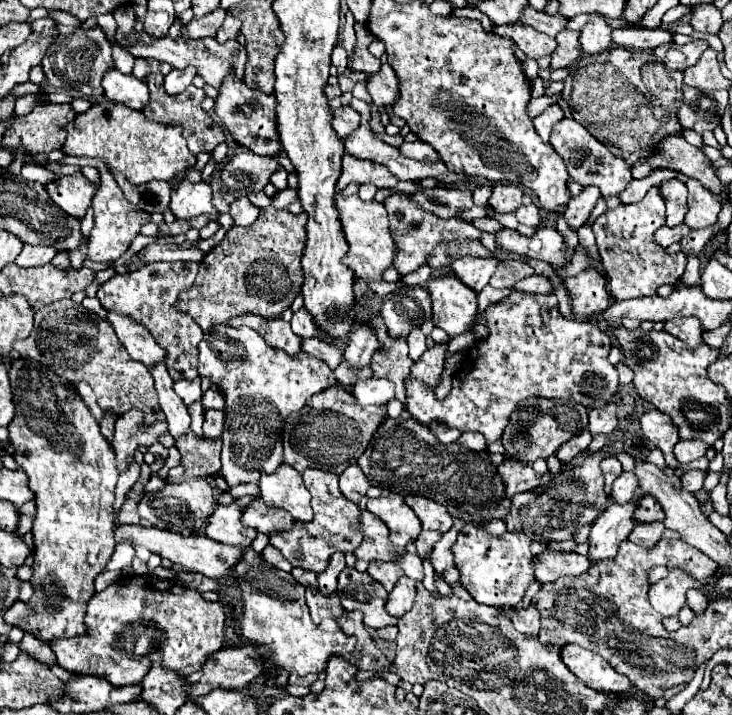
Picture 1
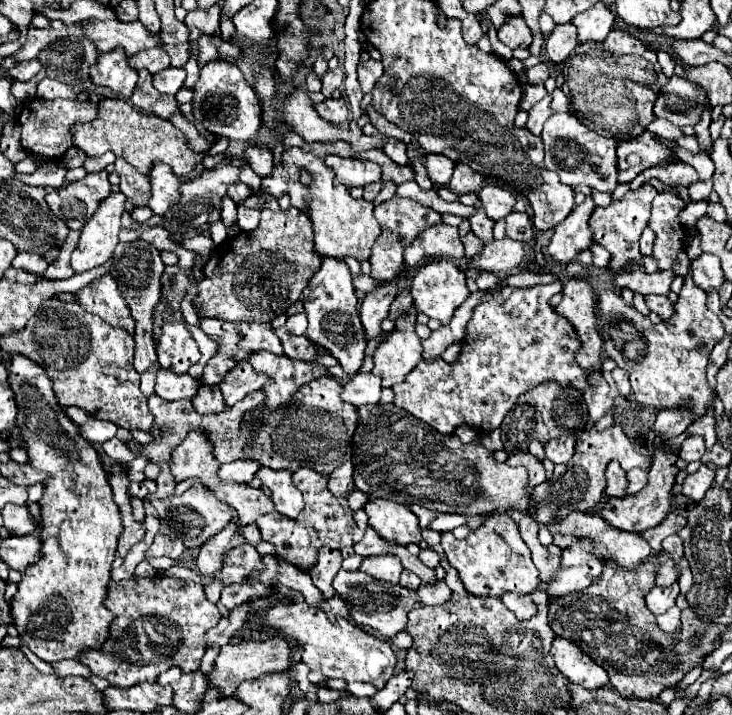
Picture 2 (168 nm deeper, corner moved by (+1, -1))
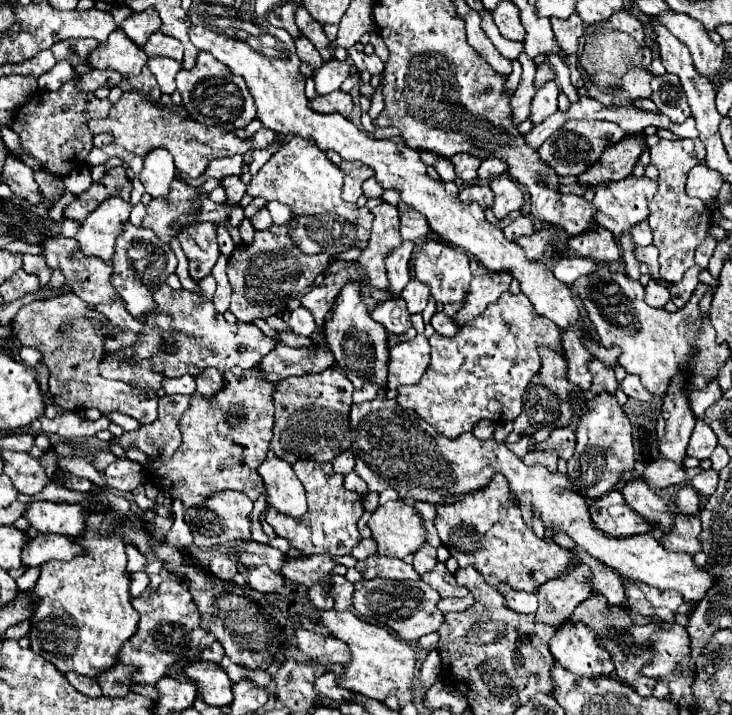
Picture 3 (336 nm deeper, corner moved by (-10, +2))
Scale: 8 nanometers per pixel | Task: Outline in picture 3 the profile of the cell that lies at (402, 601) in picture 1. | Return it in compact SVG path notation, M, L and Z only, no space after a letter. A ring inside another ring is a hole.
M422 544L422 548L416 550L414 554L414 570L418 574L424 574L428 570L432 570L436 566L436 548L432 548L430 544Z

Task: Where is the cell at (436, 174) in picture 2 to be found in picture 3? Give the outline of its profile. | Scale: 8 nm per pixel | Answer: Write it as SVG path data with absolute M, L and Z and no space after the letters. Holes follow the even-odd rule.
M460 154L460 156L454 156L450 158L454 168L456 168L456 176L462 178L464 182L474 182L476 180L476 172L478 172L478 166L480 166L480 158L476 156L468 156L468 154Z

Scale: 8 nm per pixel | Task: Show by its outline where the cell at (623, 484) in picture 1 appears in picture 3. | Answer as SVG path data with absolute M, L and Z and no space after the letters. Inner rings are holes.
M660 458L660 460L654 460L652 464L648 464L644 468L644 480L654 490L690 482L690 478L686 476L686 470L680 464L666 460L666 458Z

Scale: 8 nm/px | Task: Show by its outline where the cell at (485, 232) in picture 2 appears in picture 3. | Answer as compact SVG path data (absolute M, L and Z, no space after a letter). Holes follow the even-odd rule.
M468 184L458 194L462 200L476 200L482 208L492 206L492 190L486 184Z

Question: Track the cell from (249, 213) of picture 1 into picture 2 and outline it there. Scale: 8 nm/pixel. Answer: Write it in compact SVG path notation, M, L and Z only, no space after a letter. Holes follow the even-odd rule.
M243 205L239 207L237 217L239 217L237 225L239 225L241 231L251 231L251 229L257 227L257 223L259 223L259 211L257 211L257 209L247 209L247 207L243 207Z

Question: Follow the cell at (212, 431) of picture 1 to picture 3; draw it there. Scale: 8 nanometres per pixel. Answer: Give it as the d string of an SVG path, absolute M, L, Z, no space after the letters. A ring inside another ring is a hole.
M204 368L202 374L196 376L196 392L198 394L214 394L222 388L222 374L216 368Z

